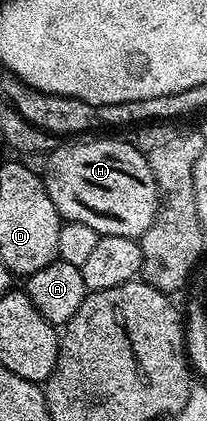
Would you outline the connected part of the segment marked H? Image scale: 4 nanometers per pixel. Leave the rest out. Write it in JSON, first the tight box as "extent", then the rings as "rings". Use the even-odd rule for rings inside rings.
{"extent":[42,138,159,239],"rings":[[[96,138],[84,142],[70,140],[61,143],[47,155],[46,170],[43,169],[42,179],[47,188],[50,200],[54,202],[61,219],[76,221],[90,226],[101,236],[130,237],[137,239],[153,224],[159,204],[159,192],[150,170],[148,157],[131,144],[131,141],[114,140],[112,138]]]}

